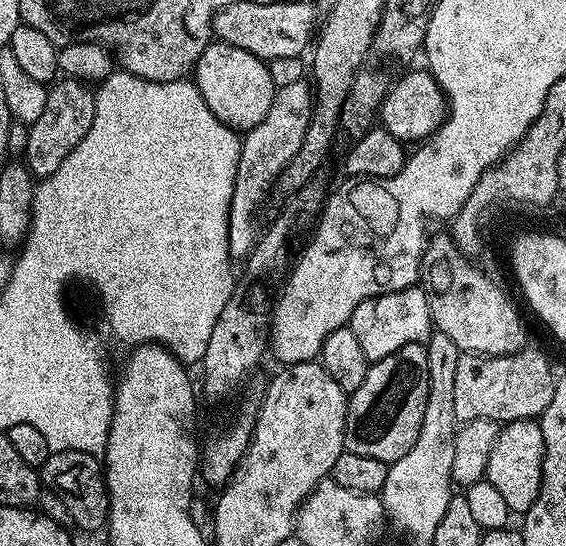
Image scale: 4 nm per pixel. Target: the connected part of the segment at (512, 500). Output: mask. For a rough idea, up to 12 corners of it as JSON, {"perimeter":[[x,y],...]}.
{"perimeter":[[538,420],[506,422],[489,451],[485,480],[512,514],[541,487]]}

